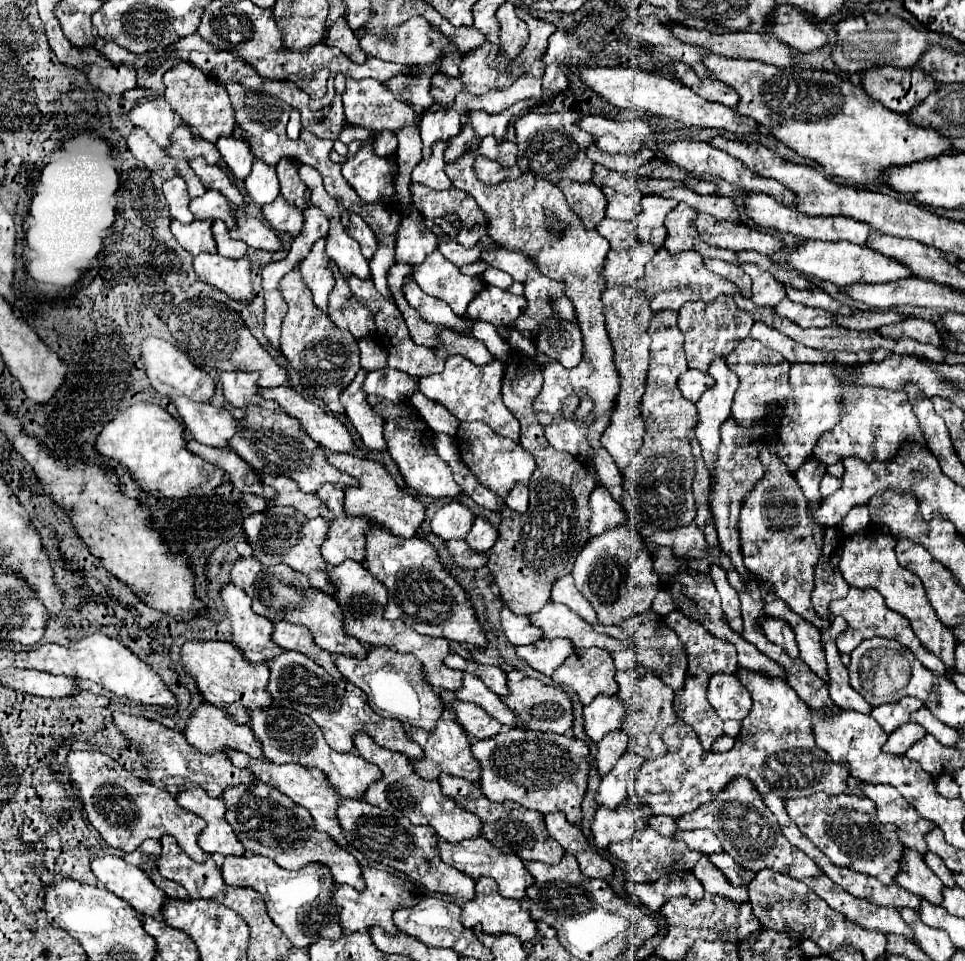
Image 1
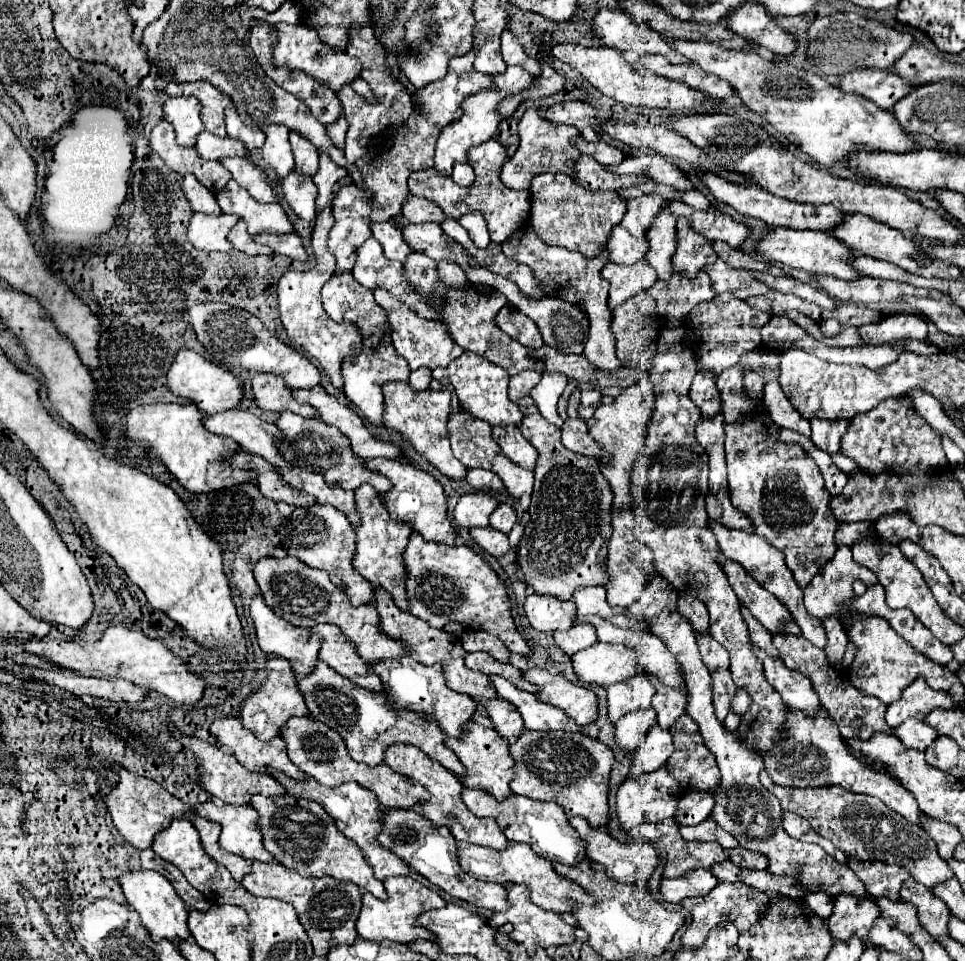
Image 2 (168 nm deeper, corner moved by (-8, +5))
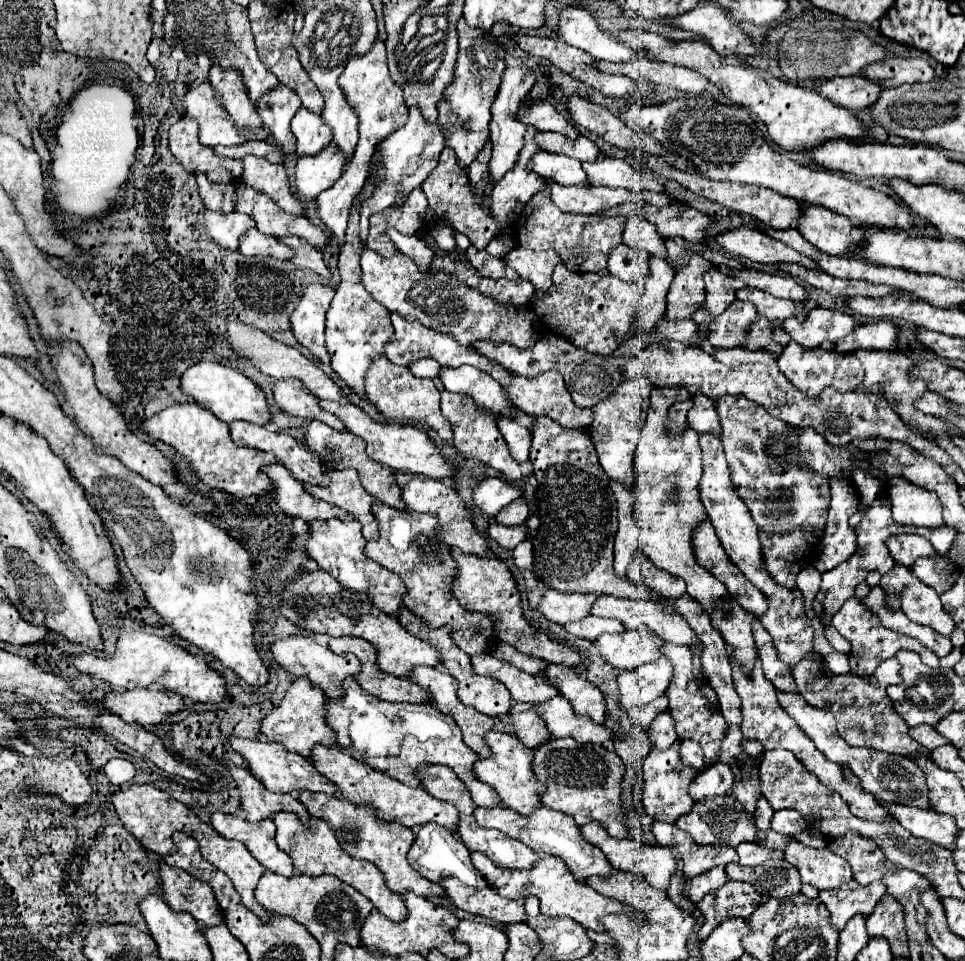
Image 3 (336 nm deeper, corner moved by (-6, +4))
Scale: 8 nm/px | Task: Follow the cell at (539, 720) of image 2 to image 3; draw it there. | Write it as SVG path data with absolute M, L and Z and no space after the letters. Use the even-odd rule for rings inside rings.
M556 696L544 704L536 704L538 714L546 722L546 728L552 738L572 736L580 744L604 744L608 740L616 740L616 734L606 726L592 722L588 716L576 716L572 704L564 696Z

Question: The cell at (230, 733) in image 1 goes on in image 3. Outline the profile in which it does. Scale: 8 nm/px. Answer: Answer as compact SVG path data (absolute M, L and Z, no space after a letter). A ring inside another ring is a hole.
M230 738L230 746L242 754L248 764L250 764L250 772L262 780L262 784L276 794L292 794L298 796L300 792L308 790L308 792L324 792L328 796L340 796L334 782L330 782L328 778L324 778L312 764L308 758L288 752L284 750L282 744L270 744L270 742L262 742L262 740L244 740L244 738Z

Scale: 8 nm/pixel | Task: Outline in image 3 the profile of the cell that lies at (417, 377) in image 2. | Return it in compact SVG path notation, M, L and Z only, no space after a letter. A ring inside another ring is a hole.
M420 360L410 366L410 372L418 378L436 378L440 374L440 364L436 360Z

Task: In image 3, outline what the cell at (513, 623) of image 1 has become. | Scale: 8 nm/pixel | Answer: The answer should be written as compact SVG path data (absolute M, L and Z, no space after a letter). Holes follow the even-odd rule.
M548 590L540 602L540 612L548 620L564 626L588 616L588 610L592 610L592 602L596 598L596 594L562 594L558 590Z

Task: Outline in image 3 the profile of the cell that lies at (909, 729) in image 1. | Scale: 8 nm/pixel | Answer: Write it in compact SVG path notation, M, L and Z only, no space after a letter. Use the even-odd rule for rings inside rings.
M926 724L914 726L914 728L910 728L908 734L910 734L916 742L920 742L922 746L926 746L928 750L934 750L934 748L946 744L946 740L934 730L934 726L926 726Z

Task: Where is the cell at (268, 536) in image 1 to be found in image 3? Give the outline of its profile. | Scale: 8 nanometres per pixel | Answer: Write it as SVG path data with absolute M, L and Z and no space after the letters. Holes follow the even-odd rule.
M354 518L348 520L326 520L326 522L312 522L310 524L310 540L308 540L308 554L312 560L318 562L322 570L332 574L344 588L364 592L372 598L374 606L386 614L398 616L398 610L404 606L404 582L390 570L384 570L380 564L372 562L364 554L364 536L360 532L360 522Z

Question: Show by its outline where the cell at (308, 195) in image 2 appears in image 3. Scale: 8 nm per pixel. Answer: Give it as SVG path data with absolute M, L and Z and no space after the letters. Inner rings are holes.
M328 144L320 154L302 156L296 164L296 190L302 198L314 200L322 190L332 186L342 176L344 154Z

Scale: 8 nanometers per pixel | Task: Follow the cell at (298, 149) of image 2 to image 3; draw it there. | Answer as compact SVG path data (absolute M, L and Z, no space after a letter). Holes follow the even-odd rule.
M300 108L292 118L292 132L298 140L298 156L318 154L332 140L332 130L324 126L320 114L312 114L306 108Z

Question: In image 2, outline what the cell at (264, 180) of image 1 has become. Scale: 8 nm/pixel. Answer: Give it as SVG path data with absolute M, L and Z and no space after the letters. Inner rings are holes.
M266 125L266 143L262 149L262 169L282 181L292 169L294 159L288 143L288 129L282 125Z

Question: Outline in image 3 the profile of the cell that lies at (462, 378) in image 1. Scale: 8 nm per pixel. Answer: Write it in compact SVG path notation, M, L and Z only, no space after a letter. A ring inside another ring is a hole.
M472 366L442 368L440 380L444 382L446 390L472 396L478 406L492 410L494 416L512 416L514 408L508 402L502 386L486 372L480 372Z

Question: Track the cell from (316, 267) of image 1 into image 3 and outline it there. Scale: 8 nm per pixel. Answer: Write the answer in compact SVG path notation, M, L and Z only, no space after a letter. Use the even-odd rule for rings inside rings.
M416 106L410 108L410 120L398 128L396 132L392 132L376 150L374 160L370 164L370 180L374 180L374 194L362 202L360 206L360 238L366 240L368 236L368 218L376 212L382 212L384 208L396 206L396 196L398 190L404 196L408 196L410 190L414 190L416 186L422 186L422 182L428 178L428 174L438 166L438 156L444 150L444 136L442 136L442 128L438 124L428 124L420 110ZM382 164L384 168L384 176L376 178L374 176L374 168Z

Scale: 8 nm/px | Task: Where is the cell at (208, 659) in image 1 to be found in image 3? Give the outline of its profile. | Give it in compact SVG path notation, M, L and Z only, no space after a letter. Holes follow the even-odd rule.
M296 678L292 682L290 690L286 692L284 700L280 702L280 706L276 706L264 718L262 734L270 742L280 742L280 744L284 744L286 750L302 754L304 758L312 756L312 748L316 744L336 746L336 734L332 734L332 728L328 728L328 724L324 724L324 702L326 702L326 694L320 688L312 686L304 678Z

